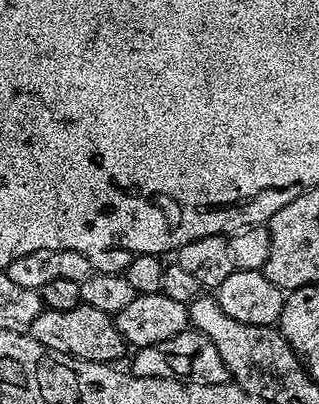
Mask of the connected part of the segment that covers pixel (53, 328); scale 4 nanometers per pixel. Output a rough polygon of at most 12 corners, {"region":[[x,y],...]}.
{"region":[[82,302],[42,309],[39,345],[83,361],[120,364],[114,316]]}

